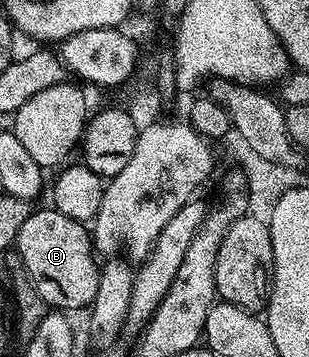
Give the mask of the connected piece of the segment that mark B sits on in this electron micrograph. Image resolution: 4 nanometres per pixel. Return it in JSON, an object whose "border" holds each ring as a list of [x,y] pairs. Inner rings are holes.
{"border":[[[52,207],[35,208],[20,227],[16,250],[21,268],[28,271],[30,281],[40,291],[47,306],[58,311],[85,310],[96,299],[99,262],[96,260],[92,233],[83,222],[68,219]]]}

